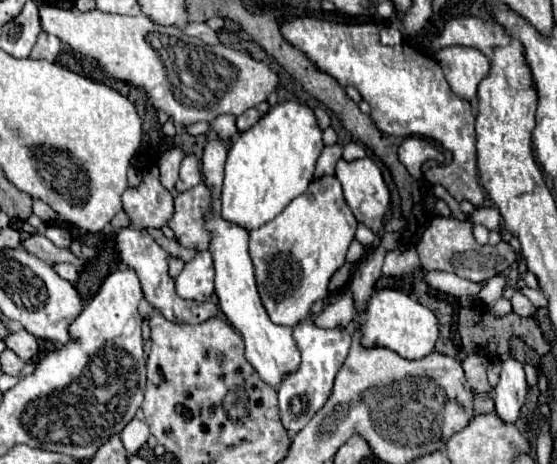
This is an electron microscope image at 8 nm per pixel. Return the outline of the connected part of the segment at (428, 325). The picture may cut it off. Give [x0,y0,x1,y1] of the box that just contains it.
[359,289,439,359]

